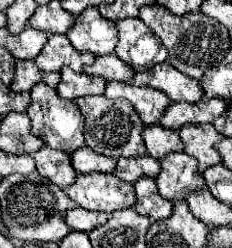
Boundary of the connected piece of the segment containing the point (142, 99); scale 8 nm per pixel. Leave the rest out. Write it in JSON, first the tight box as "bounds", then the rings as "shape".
{"bounds":[104,82,170,126],"shape":[[[108,82],[104,94],[112,100],[124,98],[124,100],[132,102],[136,114],[142,118],[142,122],[146,126],[158,124],[160,116],[170,106],[170,100],[164,92],[154,90],[154,88],[138,88],[138,86],[126,84],[126,82]]]}

